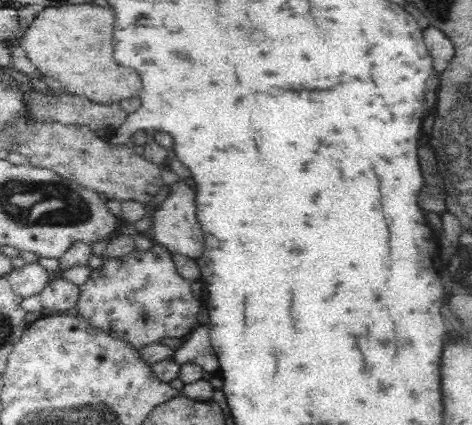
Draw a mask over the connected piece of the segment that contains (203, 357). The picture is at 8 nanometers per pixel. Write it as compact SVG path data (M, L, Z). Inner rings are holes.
M198 324L193 328L170 359L180 366L184 363L198 364L206 372L216 375L219 362L212 350L208 326Z

